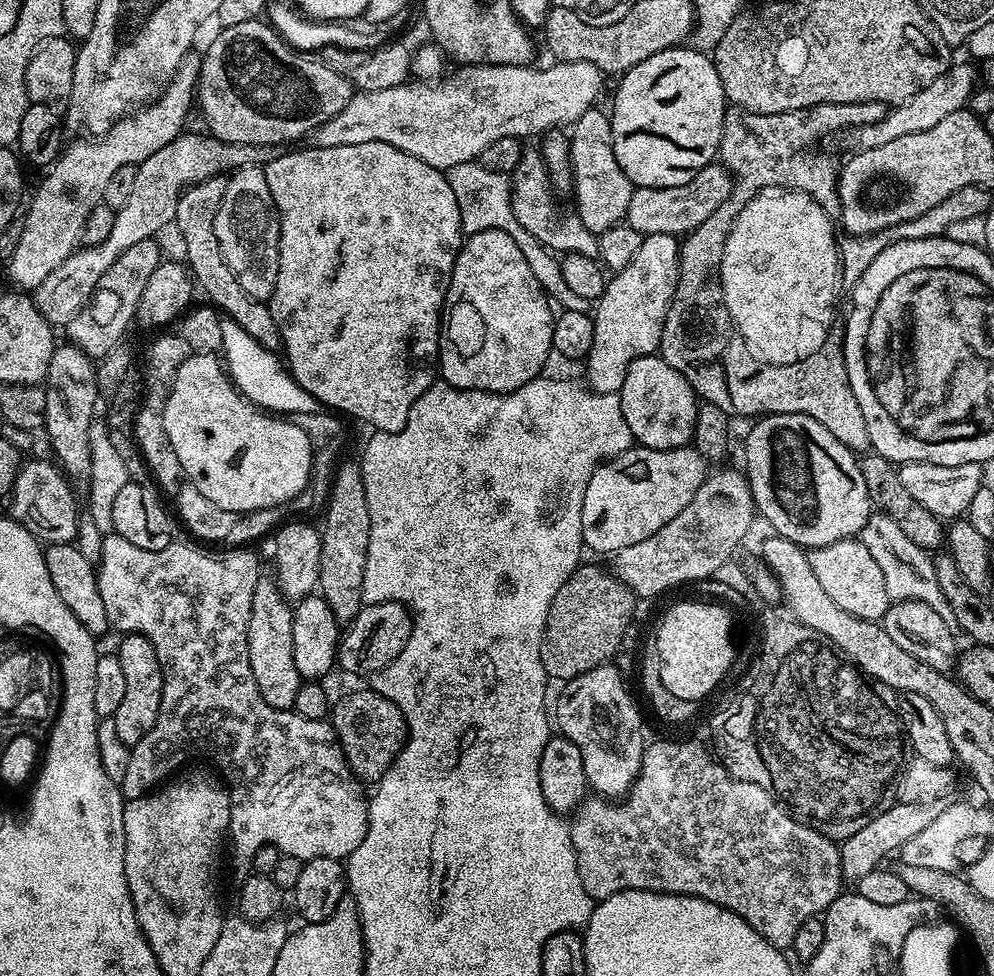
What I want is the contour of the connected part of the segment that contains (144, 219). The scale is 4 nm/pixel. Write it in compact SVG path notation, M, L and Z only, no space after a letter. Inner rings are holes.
M182 134L136 165L131 193L126 206L115 209L116 217L110 234L106 234L101 244L90 244L73 252L66 262L62 262L62 266L58 266L58 270L54 270L34 289L36 308L48 324L66 326L70 318L74 318L74 314L78 314L78 310L82 310L82 306L86 306L86 302L96 293L102 274L106 274L106 270L118 262L118 254L122 254L122 250L130 250L134 242L153 239L157 235L155 232L162 231L167 224L169 227L175 221L176 207L185 188L238 168L269 164L278 154L272 146L255 148L245 144L227 144L211 134L188 135Z

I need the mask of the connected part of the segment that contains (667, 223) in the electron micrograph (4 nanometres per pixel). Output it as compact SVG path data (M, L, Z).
M719 162L707 164L686 186L670 186L669 188L637 188L633 187L630 198L630 210L626 223L634 226L643 236L650 234L670 234L677 238L694 231L732 192L732 177L727 168Z

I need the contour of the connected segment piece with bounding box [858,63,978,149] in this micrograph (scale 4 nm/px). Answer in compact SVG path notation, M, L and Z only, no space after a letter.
M953 63L926 90L918 90L909 100L903 100L900 104L889 107L884 117L873 124L861 124L858 129L861 149L874 146L886 146L886 142L894 142L894 138L903 138L905 134L918 134L918 130L930 130L942 118L949 114L961 111L967 105L968 100L978 88L978 72L968 64Z

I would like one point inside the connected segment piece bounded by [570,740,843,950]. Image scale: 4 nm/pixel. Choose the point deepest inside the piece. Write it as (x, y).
(687, 827)

